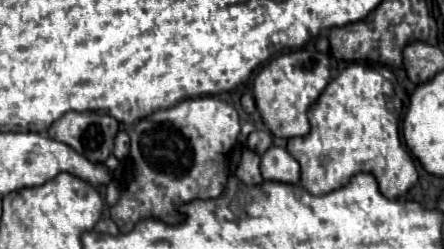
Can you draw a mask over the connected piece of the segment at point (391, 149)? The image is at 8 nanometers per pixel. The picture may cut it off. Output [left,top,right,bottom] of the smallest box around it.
[288,63,418,199]

